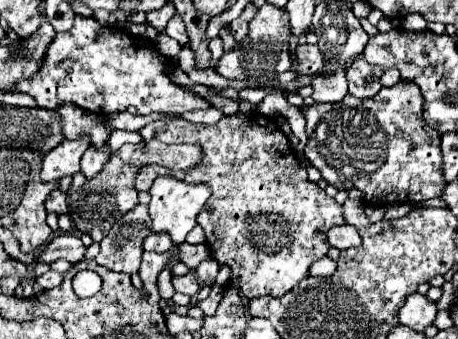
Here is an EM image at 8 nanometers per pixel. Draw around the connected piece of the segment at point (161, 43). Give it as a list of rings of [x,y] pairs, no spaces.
[[[159,33],[159,35],[157,35],[157,39],[155,39],[155,47],[157,47],[157,51],[159,51],[161,55],[171,57],[171,59],[181,51],[179,43],[177,43],[175,39],[171,39],[169,35],[165,35],[165,33]]]

